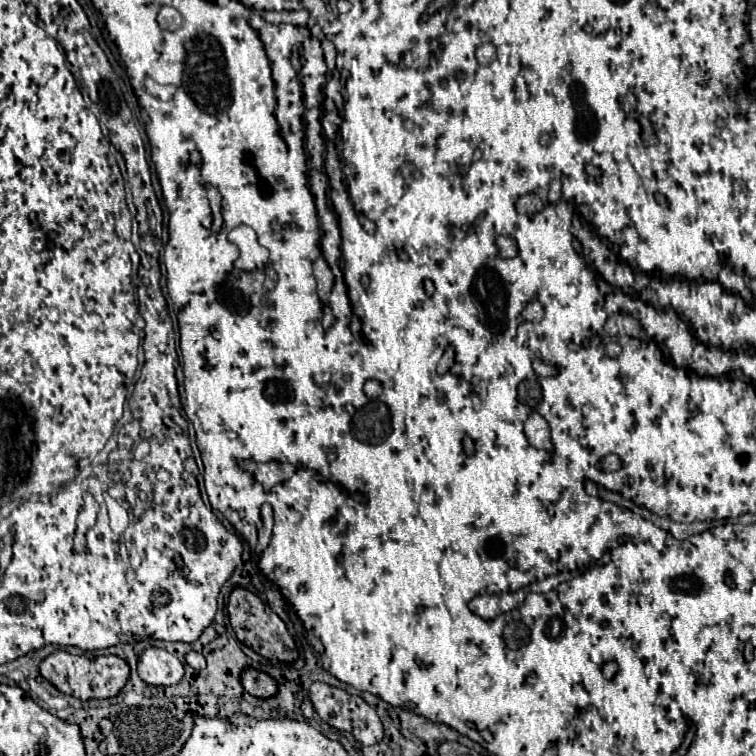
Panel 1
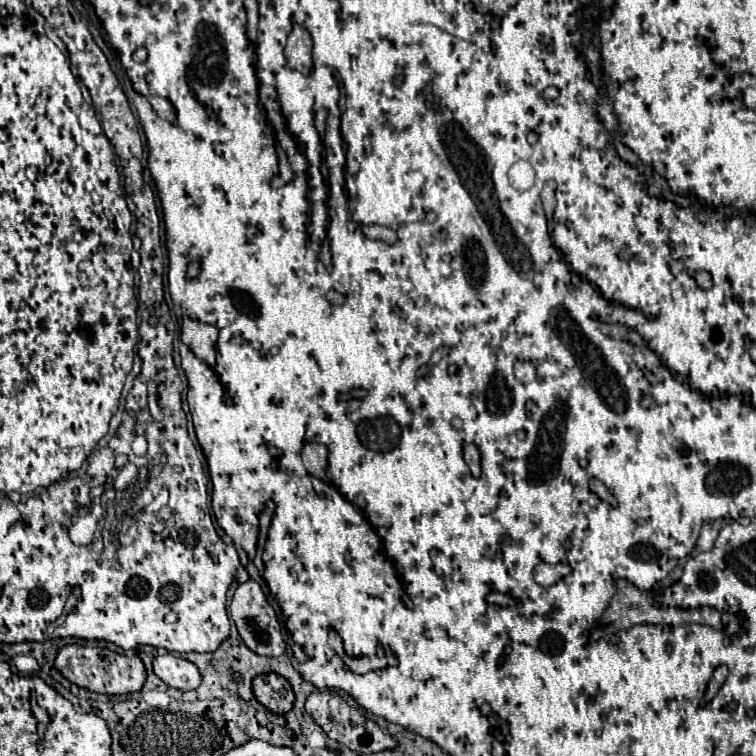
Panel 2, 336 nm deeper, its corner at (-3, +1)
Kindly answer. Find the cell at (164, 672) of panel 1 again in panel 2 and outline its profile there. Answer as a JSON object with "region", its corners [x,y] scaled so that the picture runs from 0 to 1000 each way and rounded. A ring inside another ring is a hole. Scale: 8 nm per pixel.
{"region":[[[220,864],[220,866],[212,866],[204,872],[204,890],[220,906],[233,909],[238,914],[259,911],[267,903],[267,893],[265,893],[262,882],[228,864]]]}

